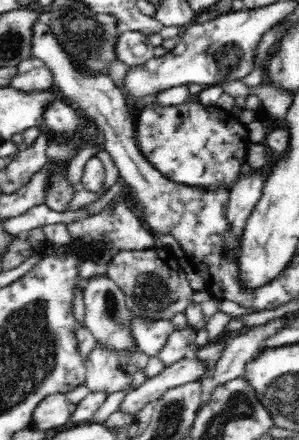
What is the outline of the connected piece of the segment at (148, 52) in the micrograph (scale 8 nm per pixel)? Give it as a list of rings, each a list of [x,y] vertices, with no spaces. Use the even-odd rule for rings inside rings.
[[[124,29],[118,37],[116,54],[118,59],[131,66],[144,65],[148,59],[154,58],[154,46],[147,34],[140,30]]]

